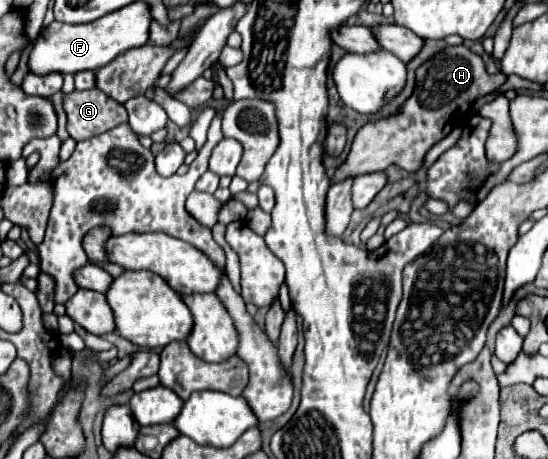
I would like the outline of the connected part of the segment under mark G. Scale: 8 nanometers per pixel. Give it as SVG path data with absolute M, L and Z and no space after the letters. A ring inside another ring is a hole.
M98 89L72 91L62 97L68 117L66 129L74 141L84 141L122 123L128 123L124 105L116 103Z

